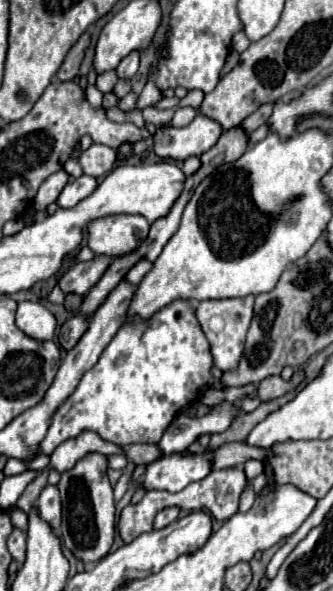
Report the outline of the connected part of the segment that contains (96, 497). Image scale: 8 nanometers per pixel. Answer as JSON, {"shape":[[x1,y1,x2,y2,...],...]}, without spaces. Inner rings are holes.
{"shape":[[90,453,80,459,72,471,62,473,58,483,60,497,62,497,62,543,74,553,76,559,82,563,96,563,108,555,114,543,114,497,112,487,106,477,106,457,98,453]]}

